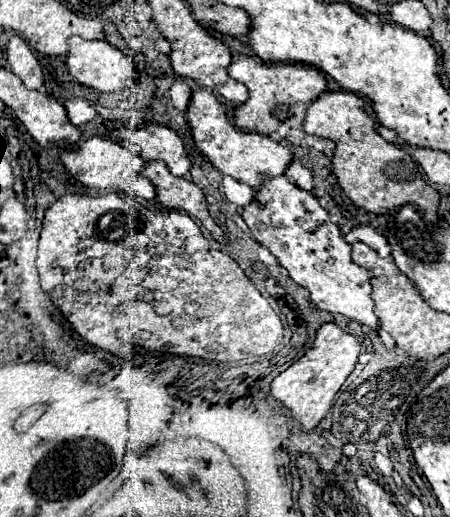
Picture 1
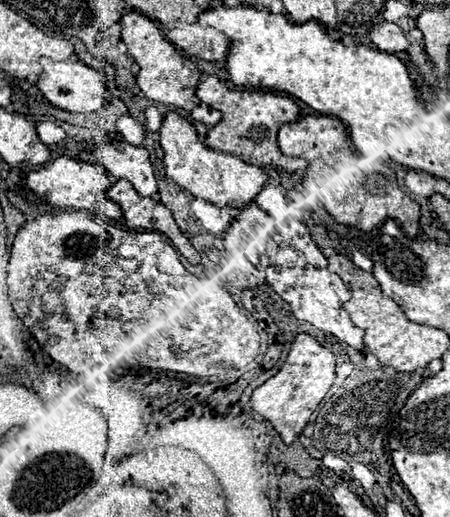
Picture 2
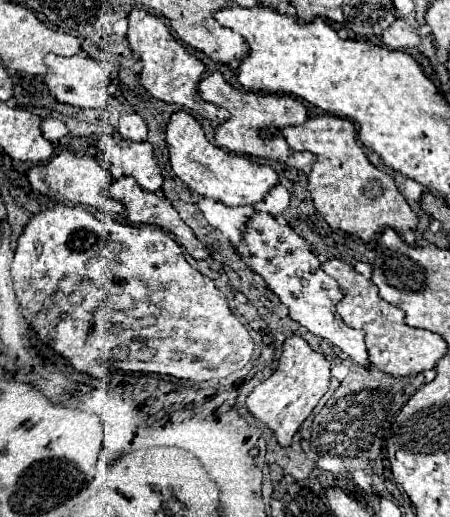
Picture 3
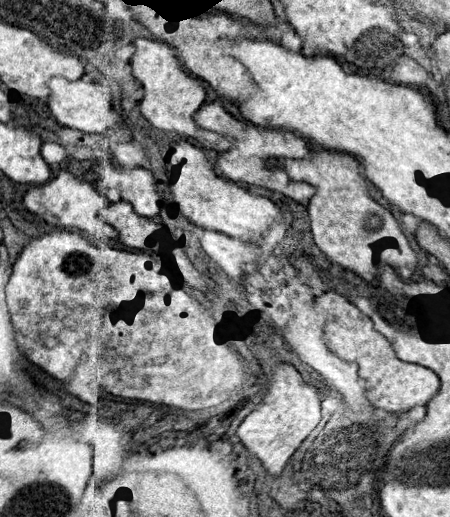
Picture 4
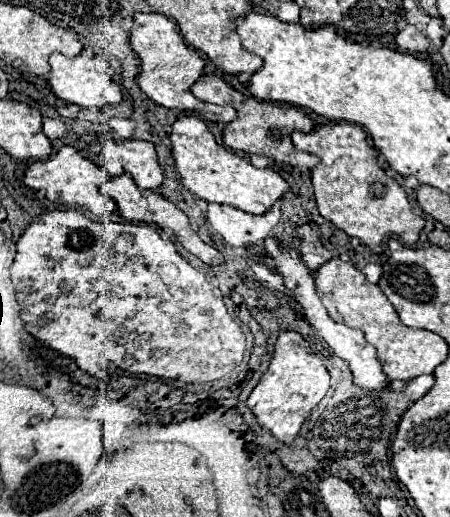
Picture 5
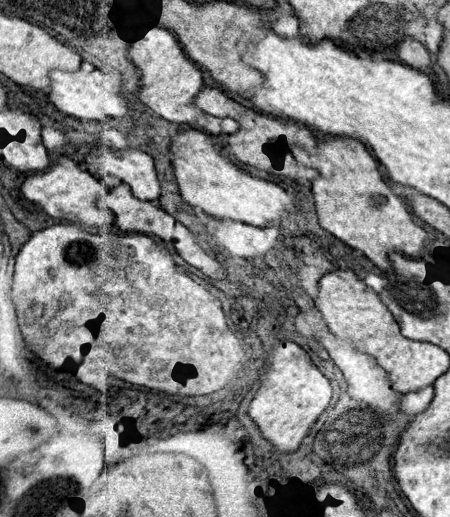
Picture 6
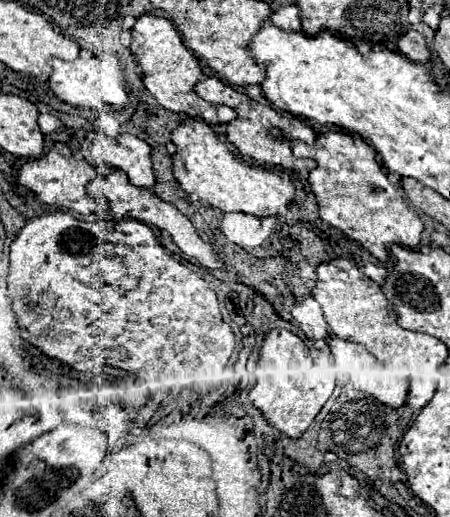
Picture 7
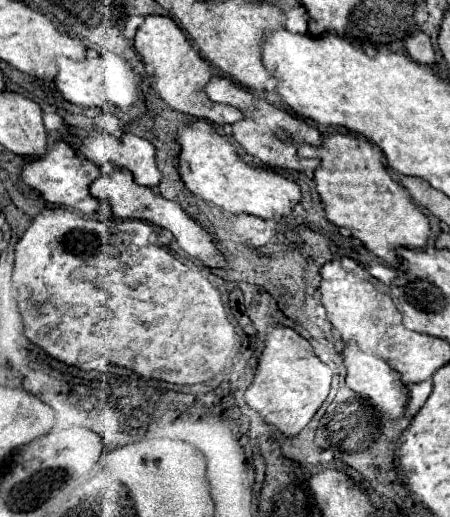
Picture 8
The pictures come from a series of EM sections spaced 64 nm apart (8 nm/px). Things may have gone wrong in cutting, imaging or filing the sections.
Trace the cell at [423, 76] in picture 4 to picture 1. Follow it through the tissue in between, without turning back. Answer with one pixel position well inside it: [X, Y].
[411, 14]

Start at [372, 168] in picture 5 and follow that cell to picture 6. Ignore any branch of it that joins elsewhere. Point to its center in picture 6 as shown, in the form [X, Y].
[352, 203]

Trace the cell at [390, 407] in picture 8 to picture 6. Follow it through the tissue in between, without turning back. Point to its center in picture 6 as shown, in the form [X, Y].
[368, 382]

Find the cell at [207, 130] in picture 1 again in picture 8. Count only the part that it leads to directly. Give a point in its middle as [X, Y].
[210, 168]

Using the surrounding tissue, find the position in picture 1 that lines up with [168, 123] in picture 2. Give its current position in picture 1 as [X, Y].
[198, 102]

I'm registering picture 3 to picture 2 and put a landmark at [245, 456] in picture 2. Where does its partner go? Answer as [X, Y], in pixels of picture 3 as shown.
[241, 460]

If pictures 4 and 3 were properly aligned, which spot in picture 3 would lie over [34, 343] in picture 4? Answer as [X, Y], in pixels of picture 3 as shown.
[41, 320]

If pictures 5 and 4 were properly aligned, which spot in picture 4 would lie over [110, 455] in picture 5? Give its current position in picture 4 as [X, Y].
[99, 480]

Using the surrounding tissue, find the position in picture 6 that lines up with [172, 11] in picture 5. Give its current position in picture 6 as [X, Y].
[170, 23]

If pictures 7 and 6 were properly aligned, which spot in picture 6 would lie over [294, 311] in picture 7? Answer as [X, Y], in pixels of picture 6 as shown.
[298, 322]

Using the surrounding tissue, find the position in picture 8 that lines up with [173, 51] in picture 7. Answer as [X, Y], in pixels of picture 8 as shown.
[177, 51]

